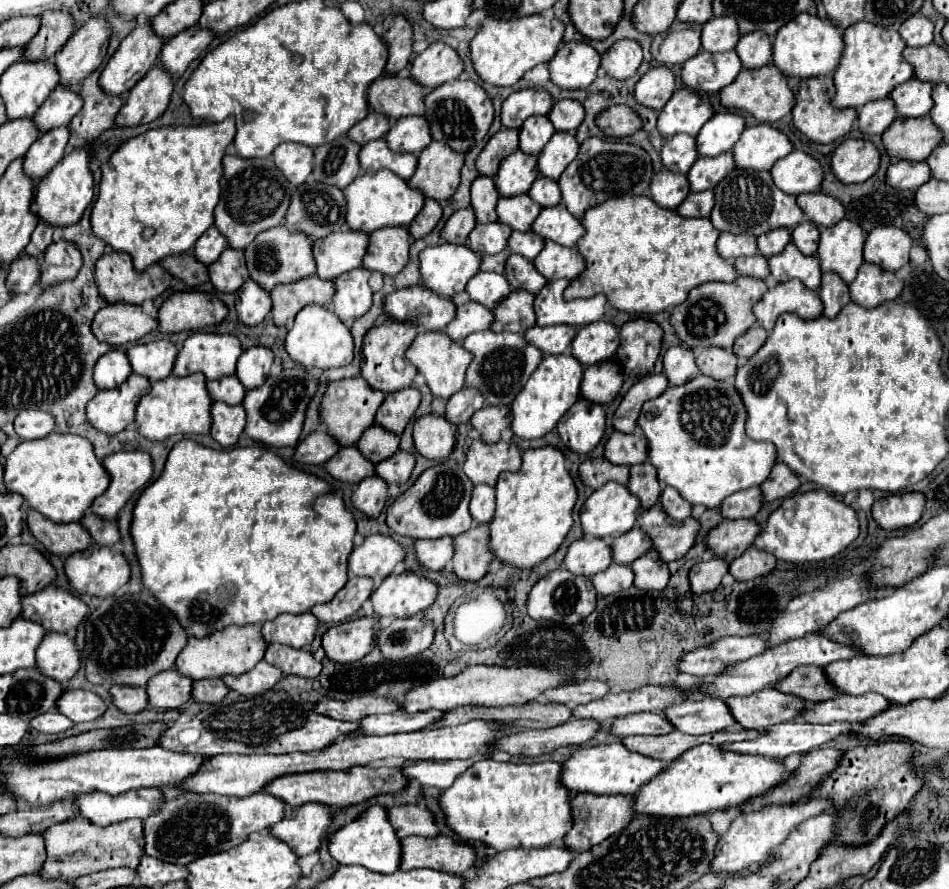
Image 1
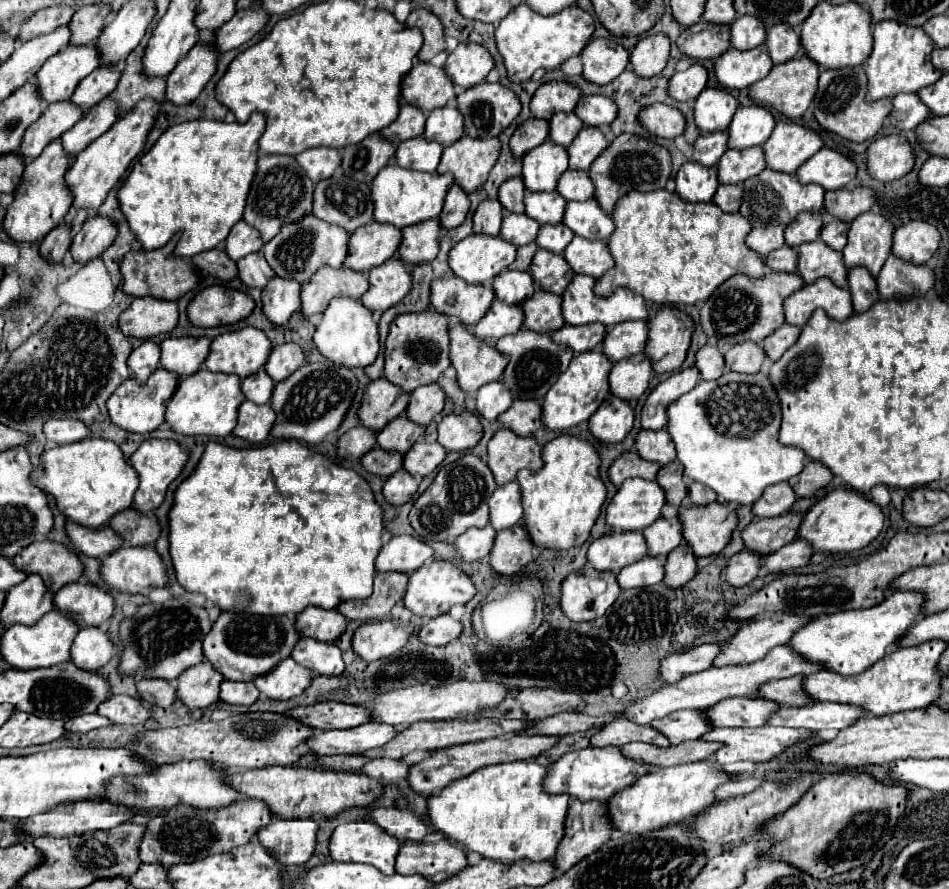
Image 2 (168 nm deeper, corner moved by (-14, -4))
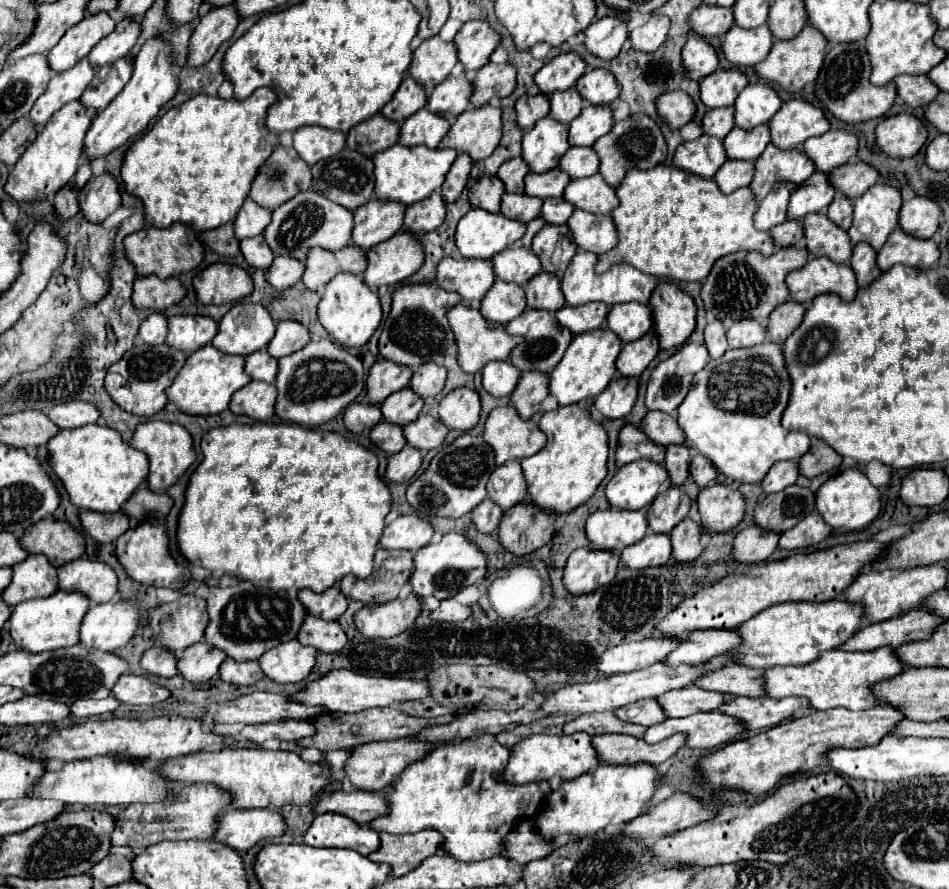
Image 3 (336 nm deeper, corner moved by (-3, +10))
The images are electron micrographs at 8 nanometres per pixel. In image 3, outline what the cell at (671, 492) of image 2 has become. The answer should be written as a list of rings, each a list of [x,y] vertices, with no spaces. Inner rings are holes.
[[[667,445],[667,457],[665,457],[665,469],[669,471],[669,477],[673,485],[683,485],[689,477],[689,449],[685,445]]]

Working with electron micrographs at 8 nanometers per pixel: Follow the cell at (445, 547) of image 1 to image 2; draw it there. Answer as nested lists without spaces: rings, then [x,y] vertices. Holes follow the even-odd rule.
[[[486,525],[484,529],[474,527],[454,541],[454,549],[458,551],[462,563],[472,563],[476,559],[480,561],[488,557],[494,545],[494,537],[496,537],[496,531],[492,529],[492,525]]]

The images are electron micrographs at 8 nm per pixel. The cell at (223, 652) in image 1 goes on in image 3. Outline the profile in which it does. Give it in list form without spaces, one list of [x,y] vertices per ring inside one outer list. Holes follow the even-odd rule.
[[[245,581],[235,587],[211,587],[209,625],[205,629],[207,643],[223,649],[235,661],[259,659],[267,649],[297,637],[307,611],[297,597],[297,589],[273,591],[267,587],[255,587]]]

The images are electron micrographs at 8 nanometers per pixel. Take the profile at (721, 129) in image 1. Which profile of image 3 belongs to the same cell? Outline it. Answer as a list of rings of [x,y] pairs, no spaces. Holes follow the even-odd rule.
[[[767,83],[747,85],[735,101],[735,123],[743,129],[767,123],[779,111],[781,103],[777,91]]]

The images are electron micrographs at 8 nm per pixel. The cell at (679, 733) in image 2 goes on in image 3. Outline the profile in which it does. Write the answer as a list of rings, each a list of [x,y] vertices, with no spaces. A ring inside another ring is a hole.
[[[643,699],[643,701],[635,701],[631,705],[623,705],[619,709],[613,711],[621,721],[627,723],[639,723],[643,727],[651,727],[659,721],[665,719],[661,707],[657,705],[655,699]]]

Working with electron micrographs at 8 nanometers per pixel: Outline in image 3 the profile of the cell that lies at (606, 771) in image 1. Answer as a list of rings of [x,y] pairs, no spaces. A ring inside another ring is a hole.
[[[587,733],[573,735],[531,735],[521,739],[511,749],[511,757],[507,769],[499,775],[501,781],[513,785],[525,785],[531,781],[549,781],[553,775],[559,775],[563,781],[575,779],[597,767],[597,753],[591,745],[591,737]]]

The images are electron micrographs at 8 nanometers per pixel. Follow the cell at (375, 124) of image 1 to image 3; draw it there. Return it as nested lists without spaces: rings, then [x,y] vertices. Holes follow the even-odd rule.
[[[409,73],[405,75],[401,87],[393,95],[393,101],[383,107],[383,115],[387,119],[393,119],[397,123],[403,123],[407,117],[411,117],[415,111],[427,105],[427,95],[423,85],[419,85]]]

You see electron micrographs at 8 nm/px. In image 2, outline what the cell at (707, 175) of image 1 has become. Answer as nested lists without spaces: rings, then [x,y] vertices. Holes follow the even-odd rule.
[[[762,147],[750,149],[728,149],[718,161],[718,181],[722,185],[742,185],[748,177],[758,175],[764,167],[764,151]]]

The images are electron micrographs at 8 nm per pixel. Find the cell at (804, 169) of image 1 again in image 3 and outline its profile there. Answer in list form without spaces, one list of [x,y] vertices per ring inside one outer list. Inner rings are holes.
[[[837,129],[837,131],[827,131],[819,137],[811,137],[803,143],[805,153],[813,159],[819,171],[831,173],[831,169],[845,165],[851,157],[857,155],[859,149],[859,139],[855,133]]]

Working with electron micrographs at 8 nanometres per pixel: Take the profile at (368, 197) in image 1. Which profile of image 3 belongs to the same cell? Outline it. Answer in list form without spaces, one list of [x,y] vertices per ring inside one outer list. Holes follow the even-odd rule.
[[[391,145],[389,149],[377,153],[375,159],[375,197],[381,201],[401,201],[411,205],[429,197],[433,191],[441,189],[447,171],[451,169],[457,153],[455,149],[427,149],[425,145]]]

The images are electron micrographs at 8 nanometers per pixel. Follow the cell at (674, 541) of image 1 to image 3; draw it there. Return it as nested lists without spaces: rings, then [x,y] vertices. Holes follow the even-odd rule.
[[[713,485],[701,489],[697,507],[703,527],[709,531],[731,531],[745,517],[745,499],[731,485]]]

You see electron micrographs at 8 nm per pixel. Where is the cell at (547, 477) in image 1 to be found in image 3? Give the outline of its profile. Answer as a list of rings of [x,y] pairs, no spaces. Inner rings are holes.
[[[577,405],[557,407],[553,411],[541,413],[539,427],[547,435],[547,445],[533,457],[521,461],[529,485],[529,497],[541,509],[553,509],[555,513],[565,515],[577,509],[579,505],[587,503],[587,499],[593,497],[599,483],[607,477],[609,437],[603,425],[593,421],[591,413]]]

